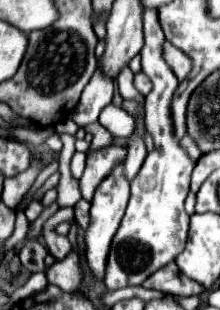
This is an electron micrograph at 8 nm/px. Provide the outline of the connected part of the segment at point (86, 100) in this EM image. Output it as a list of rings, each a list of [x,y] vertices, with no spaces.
[[[100,63],[90,79],[90,83],[84,87],[82,91],[82,97],[80,97],[80,103],[78,107],[72,111],[72,121],[78,125],[78,127],[84,127],[88,123],[94,123],[98,121],[98,115],[100,111],[112,101],[112,93],[114,93],[114,79],[108,77],[102,69],[100,69]]]

